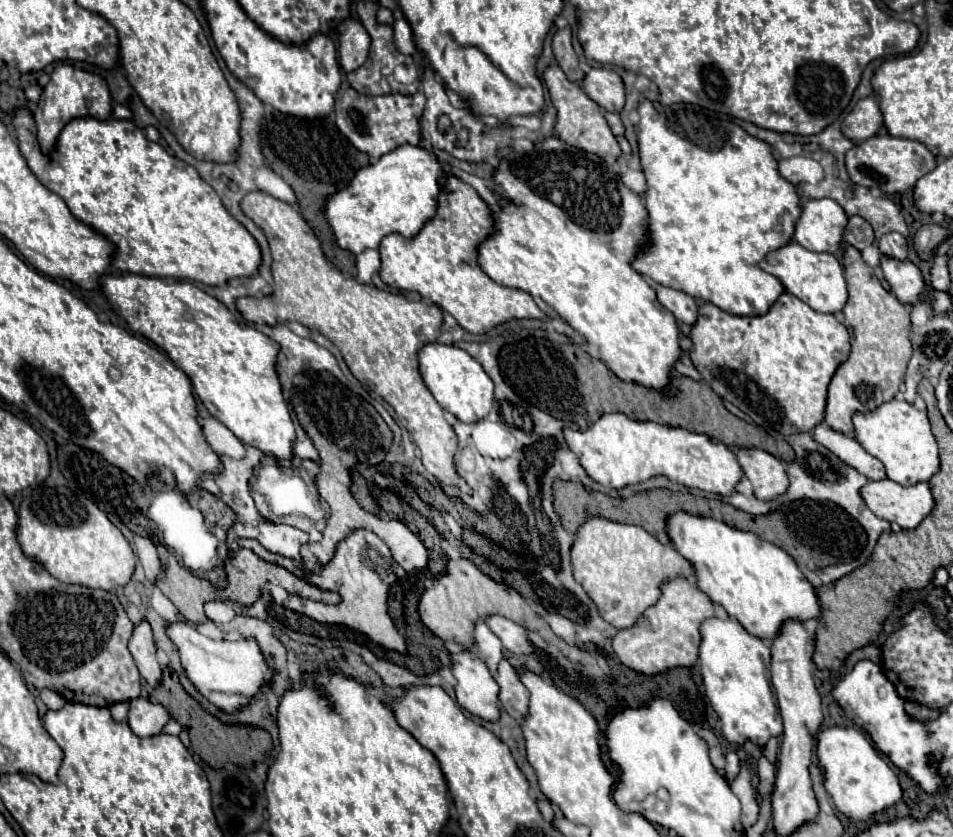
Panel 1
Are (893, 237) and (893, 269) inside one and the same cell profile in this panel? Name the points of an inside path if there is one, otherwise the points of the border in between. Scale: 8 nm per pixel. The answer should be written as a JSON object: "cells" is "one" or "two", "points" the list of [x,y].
{"cells":"two","points":[[882,256],[889,256],[890,258],[895,258],[896,260],[901,261],[906,261],[909,258]]}

